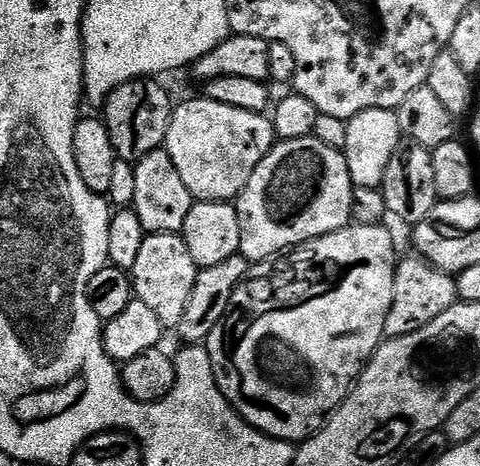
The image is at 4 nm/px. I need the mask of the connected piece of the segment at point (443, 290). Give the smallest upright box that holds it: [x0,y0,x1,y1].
[384,254,459,340]

